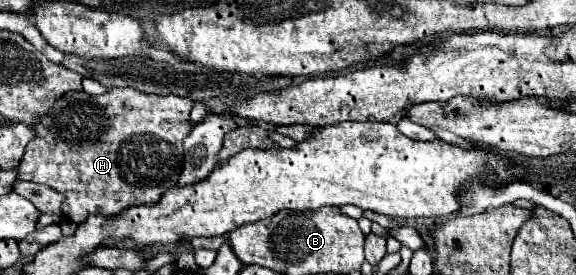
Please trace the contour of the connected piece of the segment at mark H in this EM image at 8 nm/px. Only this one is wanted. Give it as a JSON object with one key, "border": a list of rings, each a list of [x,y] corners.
{"border":[[[114,87],[96,97],[86,91],[70,91],[56,99],[48,113],[34,125],[36,137],[28,143],[24,157],[16,167],[18,181],[44,183],[64,195],[62,213],[76,225],[84,223],[92,213],[114,217],[130,207],[154,205],[164,191],[176,185],[182,171],[182,139],[190,133],[190,109],[190,99],[148,95],[132,87]]]}

